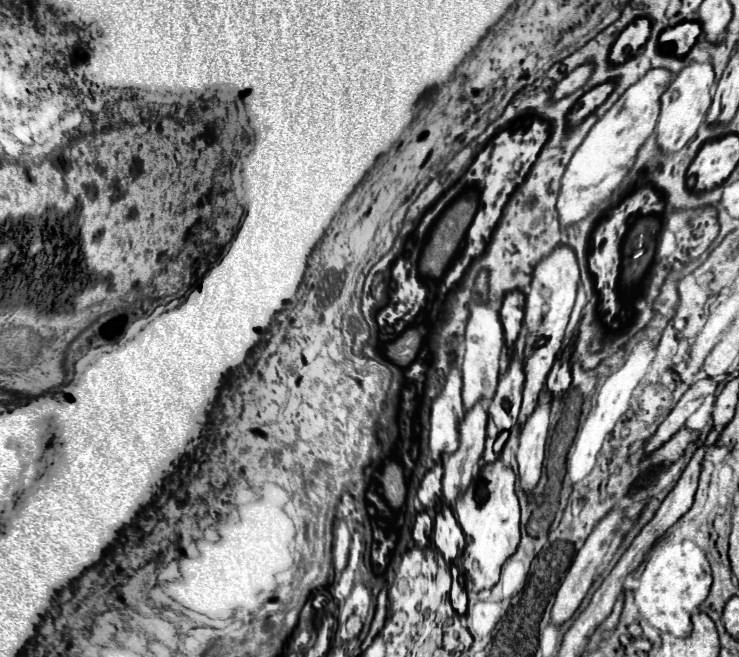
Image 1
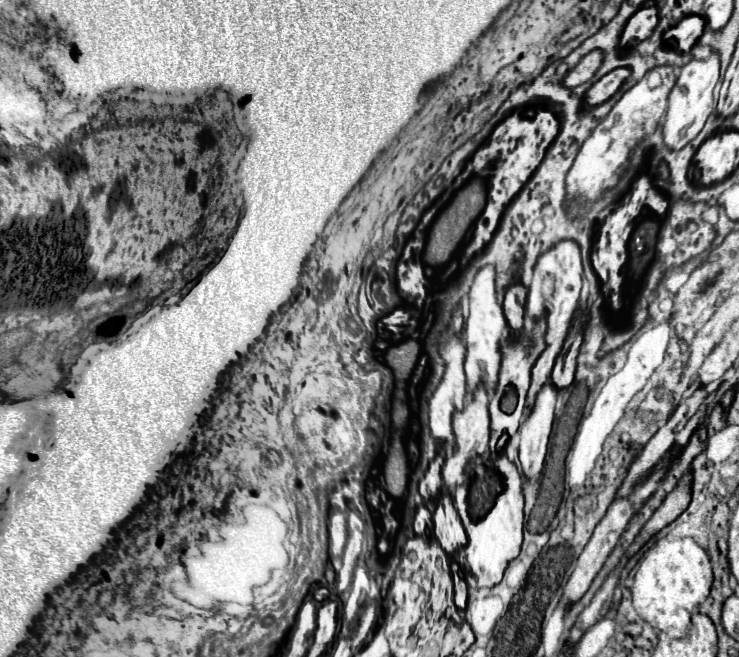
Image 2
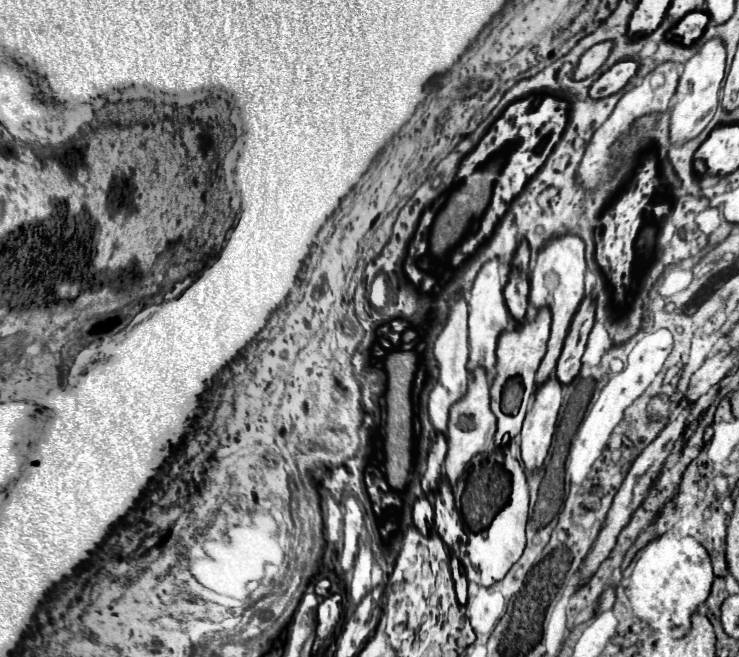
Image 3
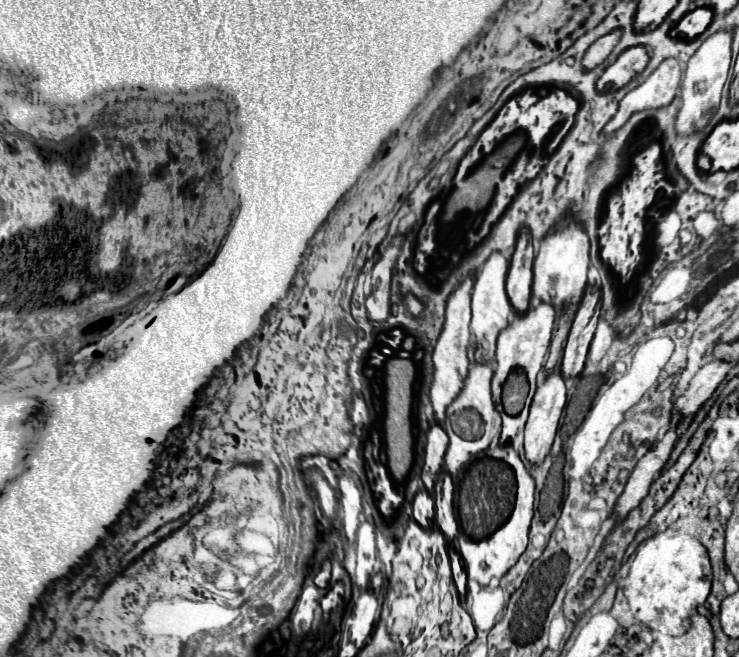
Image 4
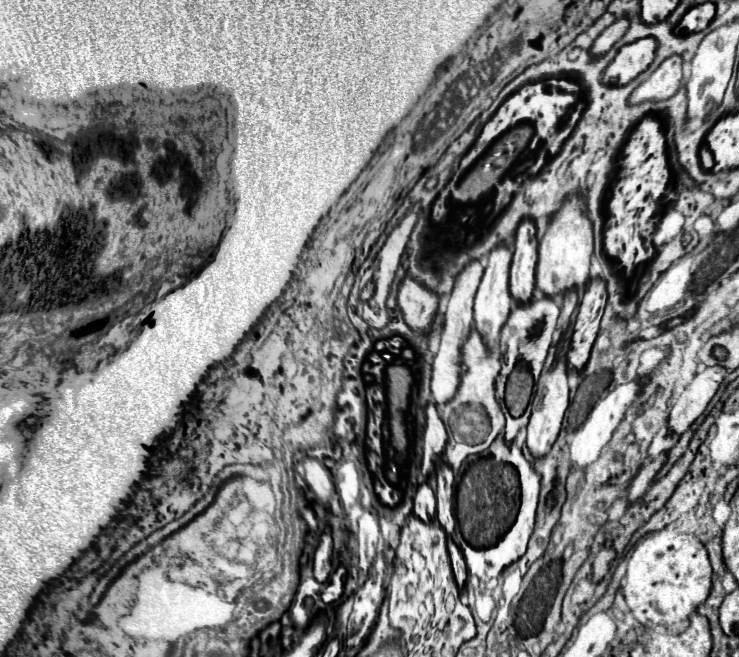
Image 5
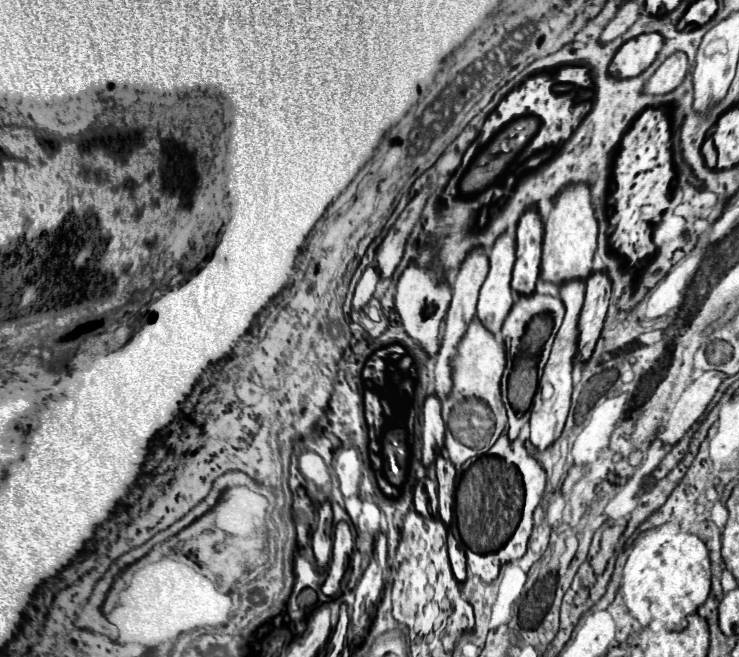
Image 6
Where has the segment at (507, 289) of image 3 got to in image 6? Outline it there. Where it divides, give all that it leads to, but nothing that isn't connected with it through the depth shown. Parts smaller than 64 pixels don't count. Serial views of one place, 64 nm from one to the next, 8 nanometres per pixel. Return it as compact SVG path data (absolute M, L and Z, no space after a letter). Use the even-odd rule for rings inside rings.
M528 210L516 230L516 264L512 270L512 288L520 296L534 292L534 284L540 274L542 256L542 220L536 210Z

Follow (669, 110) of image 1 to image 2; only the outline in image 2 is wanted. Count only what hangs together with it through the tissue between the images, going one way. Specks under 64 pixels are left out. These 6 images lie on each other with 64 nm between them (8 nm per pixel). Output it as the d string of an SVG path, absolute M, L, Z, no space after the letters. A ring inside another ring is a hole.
M712 54L708 60L690 60L686 66L682 66L676 84L672 92L668 94L668 108L662 120L662 136L664 144L670 150L684 148L690 140L698 136L702 126L706 124L708 116L716 110L716 100L712 96L714 86L720 80L720 58L718 54Z

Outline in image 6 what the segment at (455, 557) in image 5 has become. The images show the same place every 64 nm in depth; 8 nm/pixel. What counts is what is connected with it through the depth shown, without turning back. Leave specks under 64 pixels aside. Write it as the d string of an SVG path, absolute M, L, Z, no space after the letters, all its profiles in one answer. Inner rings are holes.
M451 531L447 536L447 548L453 574L458 582L462 583L467 577L465 551Z

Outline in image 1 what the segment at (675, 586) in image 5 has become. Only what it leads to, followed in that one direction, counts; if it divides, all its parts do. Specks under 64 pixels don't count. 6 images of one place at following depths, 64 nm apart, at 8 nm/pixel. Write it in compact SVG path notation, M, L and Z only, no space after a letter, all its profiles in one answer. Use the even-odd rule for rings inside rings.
M662 538L648 552L640 588L634 590L634 600L640 614L660 632L670 632L684 638L692 632L690 616L706 600L712 584L712 572L704 552L690 540L674 542Z

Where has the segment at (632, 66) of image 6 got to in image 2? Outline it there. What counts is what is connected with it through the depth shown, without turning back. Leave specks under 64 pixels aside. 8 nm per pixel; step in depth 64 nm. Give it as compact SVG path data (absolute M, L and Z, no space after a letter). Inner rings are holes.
M616 68L598 82L592 84L592 88L584 94L584 108L594 108L602 102L606 102L610 96L616 94L616 90L622 86L622 82L628 78L628 68Z

